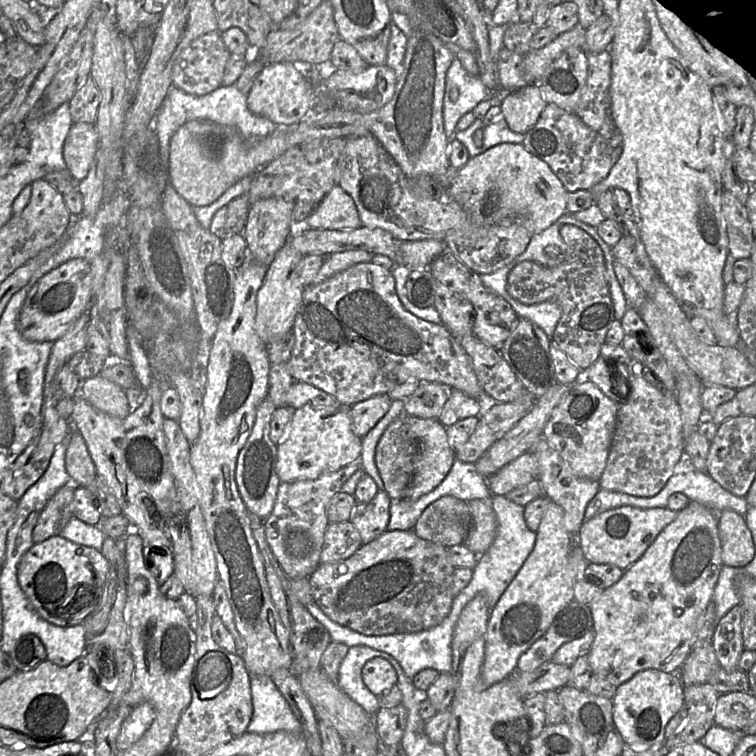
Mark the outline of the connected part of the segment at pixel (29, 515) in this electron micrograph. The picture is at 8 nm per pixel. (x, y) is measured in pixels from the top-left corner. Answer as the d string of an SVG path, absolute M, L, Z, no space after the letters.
M70 437L66 438L55 447L49 465L44 474L24 493L22 498L18 501L16 521L8 531L6 538L6 546L8 546L7 550L13 551L13 553L11 553L11 557L16 557L18 553L25 554L34 545L32 532L46 504L61 487L66 484L74 484L65 467L65 452L69 438Z

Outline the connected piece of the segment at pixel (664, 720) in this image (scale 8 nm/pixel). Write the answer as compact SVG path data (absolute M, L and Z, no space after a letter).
M646 669L617 686L612 703L613 720L624 742L641 749L657 748L665 741L669 720L684 708L684 685L674 672Z

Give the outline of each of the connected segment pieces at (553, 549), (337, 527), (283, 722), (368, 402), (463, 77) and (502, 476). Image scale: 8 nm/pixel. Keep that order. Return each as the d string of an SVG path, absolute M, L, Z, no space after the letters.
M550 499L536 532L533 550L509 584L490 613L487 625L484 661L480 678L489 687L515 673L519 657L547 631L556 615L574 600L573 571L568 559L576 535L570 534L564 525L564 511Z
M350 521L329 522L324 534L321 563L345 560L352 556L363 542Z
M251 675L253 714L247 731L268 734L278 731L302 734L302 725L294 715L272 677Z
M378 394L346 407L354 434L364 437L389 411L391 402L387 394Z
M455 59L446 73L446 86L443 100L444 129L448 138L456 139L456 125L466 113L472 112L481 101L494 101L501 105L501 89L492 91L481 81L479 75L467 73L461 62Z
M532 452L524 453L486 478L491 495L503 495L537 479L538 462Z

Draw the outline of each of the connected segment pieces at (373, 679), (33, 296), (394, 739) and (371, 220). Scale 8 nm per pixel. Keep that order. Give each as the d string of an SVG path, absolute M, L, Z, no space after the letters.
M375 657L365 663L362 669L362 679L374 695L381 697L397 684L398 676L387 660Z
M84 259L69 260L45 274L28 292L19 317L22 336L33 342L55 342L65 335L87 308L91 266Z
M402 703L393 707L381 707L375 714L377 735L384 746L401 744L408 718Z
M367 134L345 139L344 152L338 162L339 185L353 199L363 227L384 229L390 232L396 240L430 239L444 241L448 230L461 226L467 221L467 212L449 197L416 197L411 191L410 183L400 166L375 137Z

